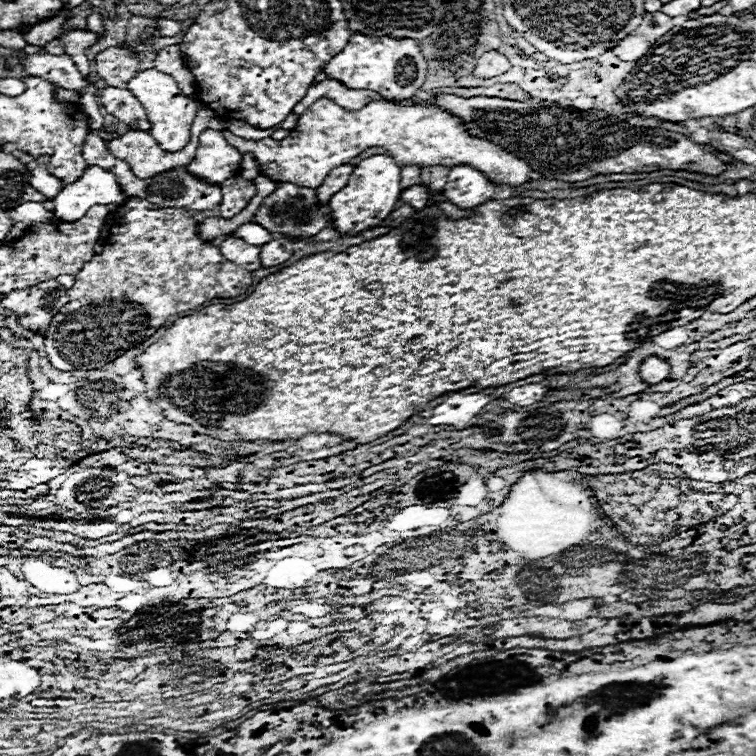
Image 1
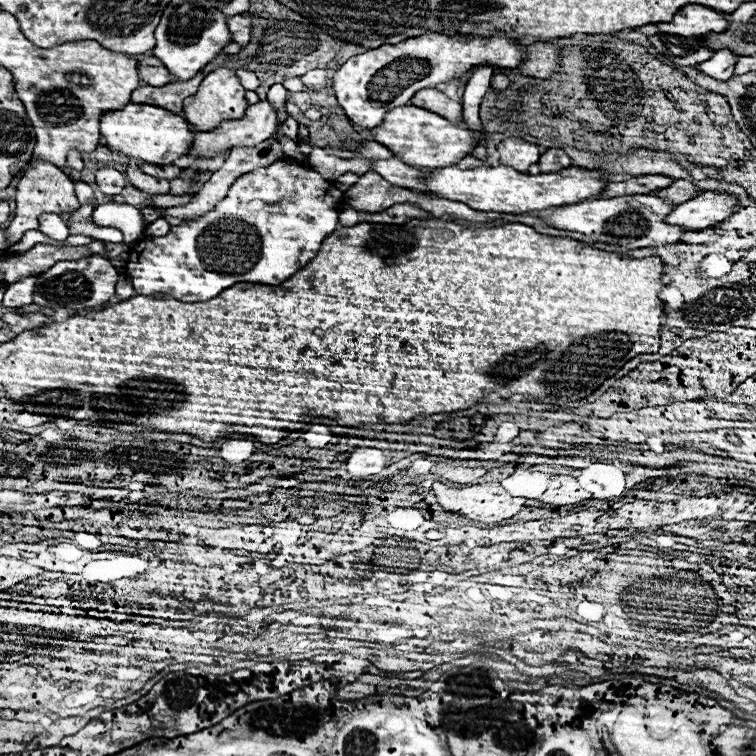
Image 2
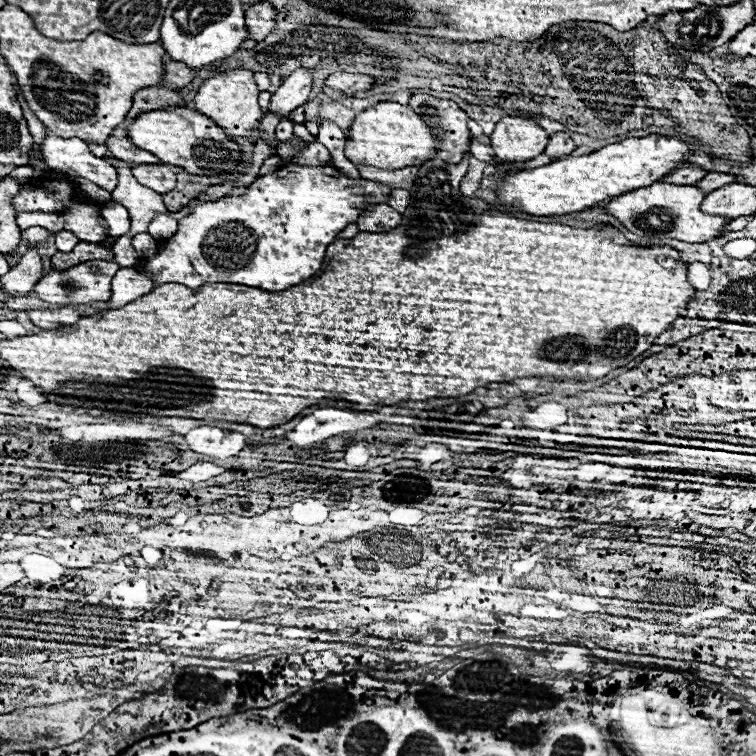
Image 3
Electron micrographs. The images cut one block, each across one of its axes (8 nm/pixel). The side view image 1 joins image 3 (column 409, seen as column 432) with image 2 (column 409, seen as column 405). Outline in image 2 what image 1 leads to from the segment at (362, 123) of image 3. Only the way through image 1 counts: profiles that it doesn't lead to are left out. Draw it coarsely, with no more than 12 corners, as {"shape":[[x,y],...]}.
{"shape":[[418,106],[370,130],[414,168],[458,164],[484,138]]}

